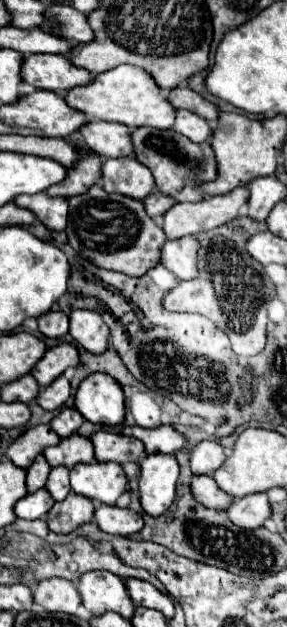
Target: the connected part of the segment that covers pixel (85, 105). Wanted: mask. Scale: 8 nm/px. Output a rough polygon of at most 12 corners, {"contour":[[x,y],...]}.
{"contour":[[117,66],[65,100],[91,120],[171,128],[149,72]]}

